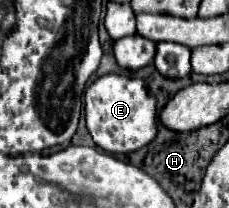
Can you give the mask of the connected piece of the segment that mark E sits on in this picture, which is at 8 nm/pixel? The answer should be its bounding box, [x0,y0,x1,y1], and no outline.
[84,74,156,154]

